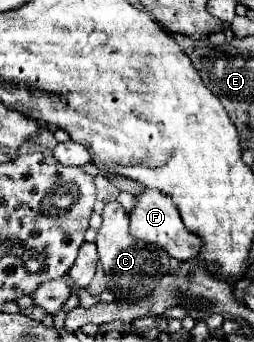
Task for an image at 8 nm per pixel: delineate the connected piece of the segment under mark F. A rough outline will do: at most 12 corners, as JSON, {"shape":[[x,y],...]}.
{"shape":[[156,189],[136,197],[130,233],[160,243],[178,261],[198,257],[202,239],[184,227]]}

